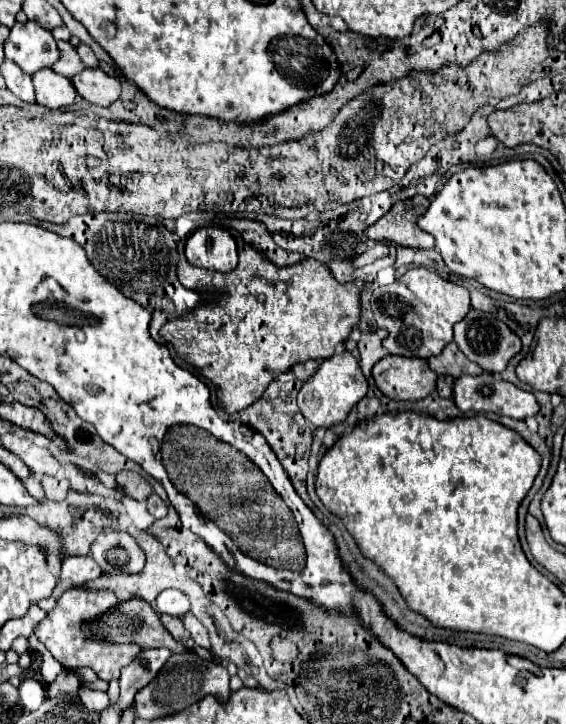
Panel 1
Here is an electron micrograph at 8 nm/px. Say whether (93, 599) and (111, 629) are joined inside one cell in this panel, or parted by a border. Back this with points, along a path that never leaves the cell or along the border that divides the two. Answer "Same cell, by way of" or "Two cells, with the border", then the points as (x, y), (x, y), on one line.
Two cells, with the border (95, 626), (106, 615), (110, 615), (112, 609), (117, 609), (123, 601)

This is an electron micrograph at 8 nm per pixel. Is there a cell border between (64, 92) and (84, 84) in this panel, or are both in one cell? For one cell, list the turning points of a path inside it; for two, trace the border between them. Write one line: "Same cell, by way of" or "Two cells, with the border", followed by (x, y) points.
Two cells, with the border (72, 79), (73, 86), (75, 87), (75, 90), (77, 91), (79, 98)

